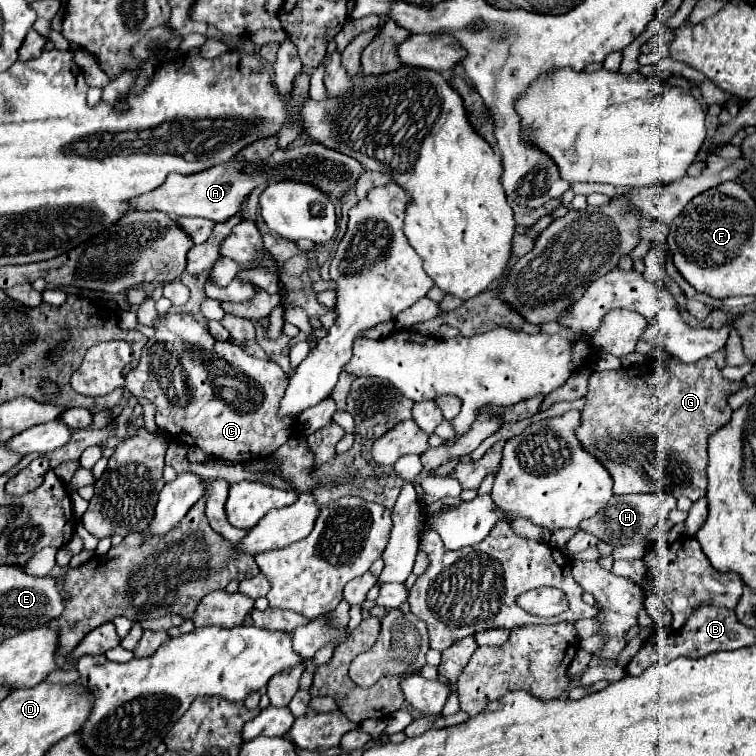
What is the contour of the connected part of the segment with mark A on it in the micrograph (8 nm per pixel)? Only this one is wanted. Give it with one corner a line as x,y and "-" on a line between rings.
269,137
269,139
261,139
261,141
249,145
247,149
243,149
237,155
237,159
241,159
241,161
215,165
213,169
189,175
189,177
171,173
167,177
165,185
157,187
153,193
145,193
145,197
137,197
137,201
133,201
133,203
137,209
145,209
145,211
157,209
157,211
165,211
169,215
227,221
229,217
233,217
241,211
241,205
257,187
263,189
277,181
299,181
299,183
309,183
309,185
317,187
331,199
341,199
349,189
355,189
357,179
365,173
365,169
359,161
355,161
343,153
337,153
333,149
327,149
319,143
305,143
303,147
289,147
283,151
281,149
275,151
275,149
277,149
277,137

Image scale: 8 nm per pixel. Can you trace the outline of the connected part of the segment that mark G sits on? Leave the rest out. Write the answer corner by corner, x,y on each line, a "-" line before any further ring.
667,357
665,361
647,361
641,367
631,367
631,369
615,369
615,371
595,371
589,377
589,391
585,395
585,407
581,409
581,425
577,427
577,439
581,443
581,447
585,451
589,451
593,457
597,457
601,461
601,465
609,471
609,475
613,477
615,485
613,485
613,493
615,495
625,495
625,493
669,493
673,497
689,497
691,501
697,501
701,497
705,497
707,493
707,439
709,435
713,435
717,429
721,429
729,419
731,419
731,407
727,405
727,397
735,391
739,391
745,383
743,381
729,381
721,375
721,369
717,367
717,363
713,359
701,359
697,363
683,363
677,357

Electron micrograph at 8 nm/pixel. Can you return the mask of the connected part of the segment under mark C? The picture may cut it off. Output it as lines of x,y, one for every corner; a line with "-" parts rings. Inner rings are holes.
169,312
159,316
157,322
160,322
159,330
156,329
155,337
145,343
139,365
127,373
125,389
129,389
133,397
145,397
155,403
155,423
161,431
165,431
175,441
195,445
209,457
217,457
229,463
247,463
269,457
291,437
293,421
281,421
281,417
277,417
277,405
287,385
287,375
277,363
255,359
241,347
235,347
231,341
217,341
189,313
-
211,353
215,353
219,359
209,359

